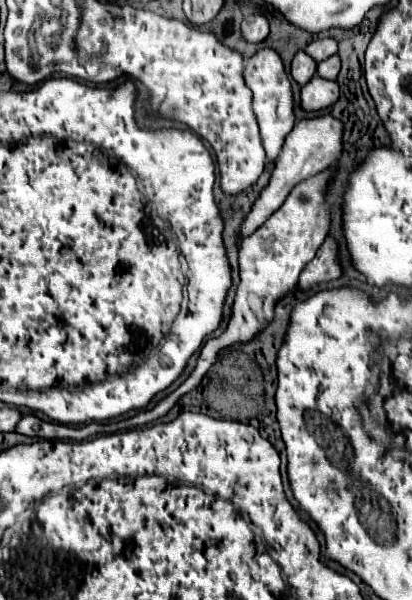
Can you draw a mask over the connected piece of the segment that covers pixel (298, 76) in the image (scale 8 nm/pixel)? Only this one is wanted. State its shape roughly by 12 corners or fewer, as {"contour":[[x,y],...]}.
{"contour":[[303,51],[291,61],[291,77],[305,85],[317,63]]}

